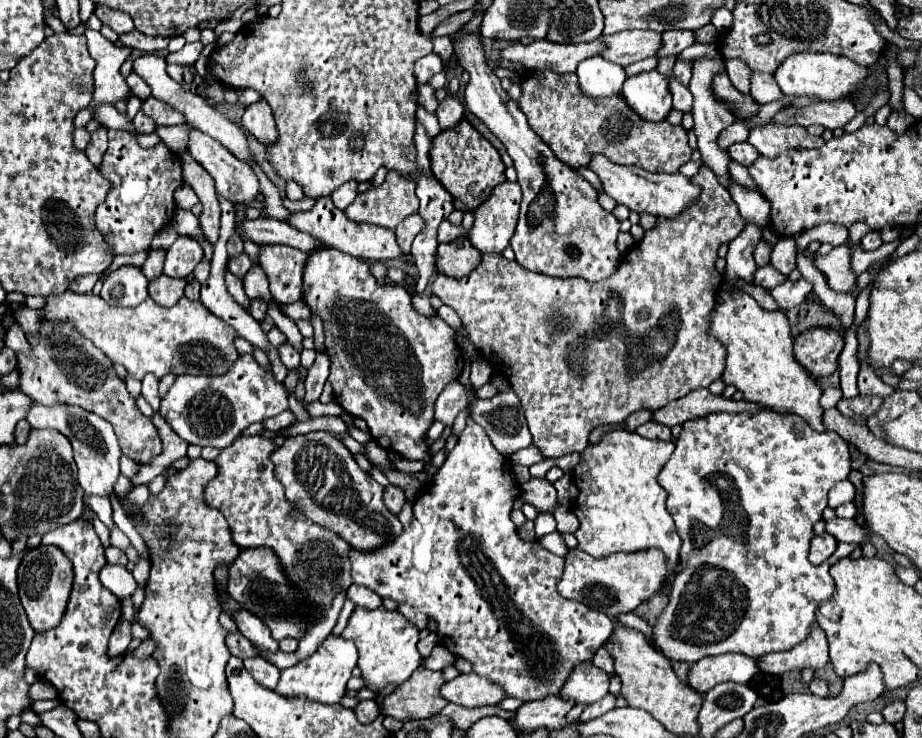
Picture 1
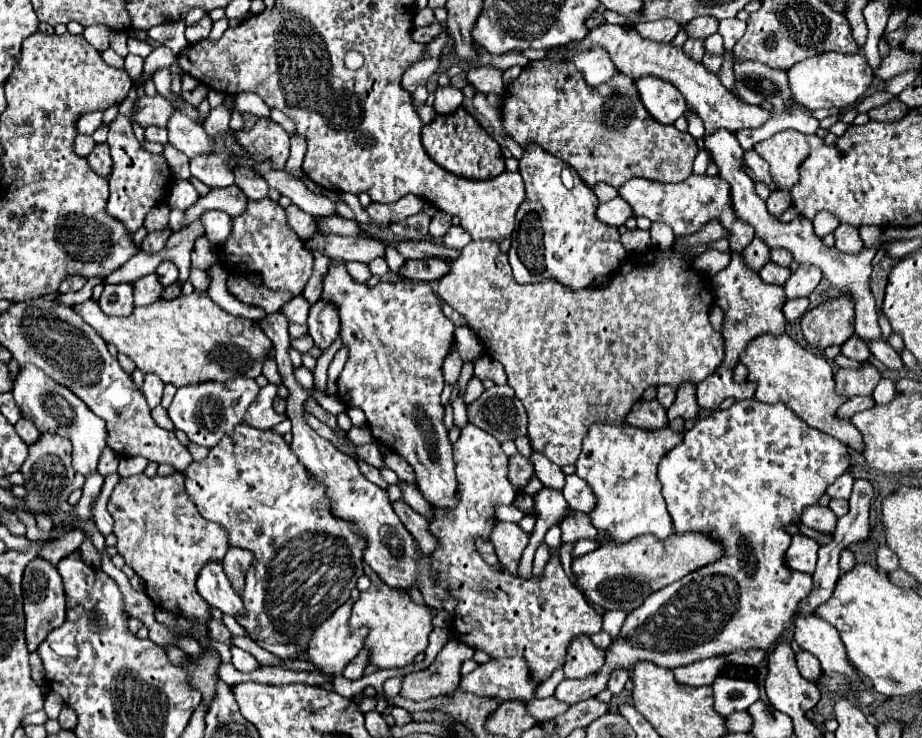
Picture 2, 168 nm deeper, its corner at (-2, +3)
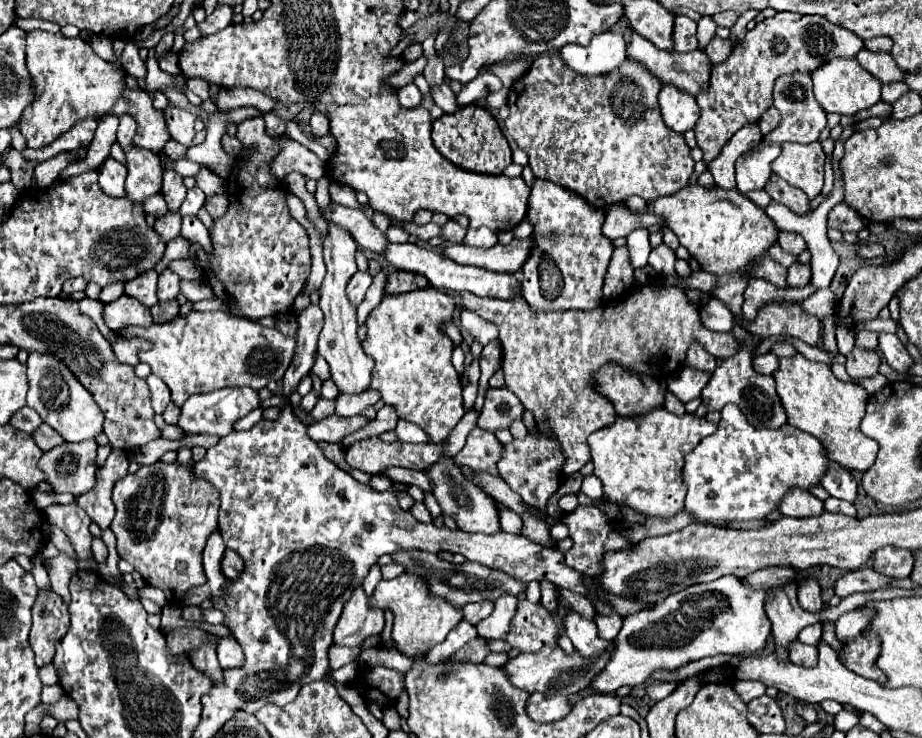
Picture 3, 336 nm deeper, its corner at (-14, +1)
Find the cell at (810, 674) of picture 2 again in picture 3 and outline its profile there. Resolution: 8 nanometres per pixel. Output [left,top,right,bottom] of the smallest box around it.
[788,640,818,666]

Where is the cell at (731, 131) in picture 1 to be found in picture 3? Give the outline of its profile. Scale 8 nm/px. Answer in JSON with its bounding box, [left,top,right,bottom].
[764,72,826,144]

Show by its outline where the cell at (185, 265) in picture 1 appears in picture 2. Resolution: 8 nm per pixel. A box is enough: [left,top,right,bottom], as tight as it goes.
[156,260,178,286]

